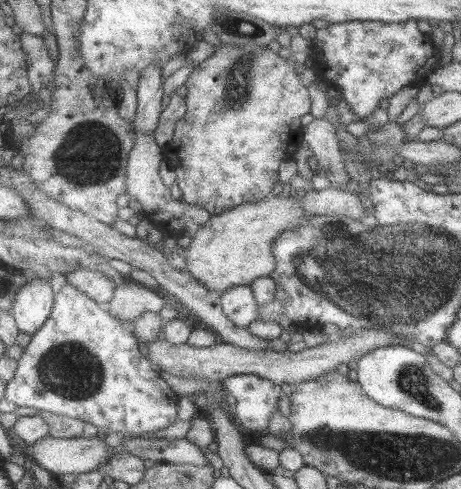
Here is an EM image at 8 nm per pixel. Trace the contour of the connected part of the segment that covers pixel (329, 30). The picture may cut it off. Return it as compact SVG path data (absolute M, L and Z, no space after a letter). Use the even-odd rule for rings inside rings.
M351 20L317 29L313 40L313 68L318 77L342 93L342 97L360 118L368 118L380 107L381 99L391 99L405 87L423 84L423 80L440 62L440 52L429 34L422 33L417 20L403 23Z

